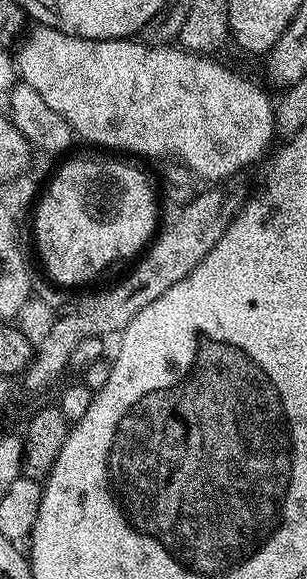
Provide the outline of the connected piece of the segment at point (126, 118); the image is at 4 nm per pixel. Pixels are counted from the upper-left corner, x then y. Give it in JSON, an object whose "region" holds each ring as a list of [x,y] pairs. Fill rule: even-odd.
{"region":[[[38,25],[33,29],[35,31],[30,36],[28,36],[29,34],[25,36],[25,39],[27,38],[26,44],[24,44],[24,39],[24,42],[16,51],[16,66],[21,82],[32,85],[32,89],[36,89],[36,93],[40,93],[40,97],[44,97],[44,101],[53,111],[60,113],[60,117],[68,120],[71,129],[79,140],[87,139],[90,143],[99,143],[102,147],[115,147],[118,151],[131,151],[134,155],[167,155],[167,160],[177,161],[187,170],[193,172],[199,180],[226,181],[229,180],[226,179],[229,175],[244,170],[249,163],[260,158],[269,147],[270,141],[276,137],[272,99],[269,99],[260,88],[253,87],[244,76],[229,71],[222,63],[217,63],[214,57],[179,49],[174,45],[150,47],[147,43],[143,43],[134,37],[128,39],[78,39],[75,35],[65,35],[55,31],[53,27]]]}

